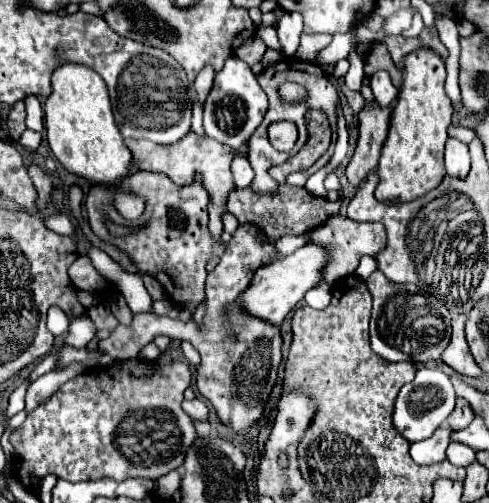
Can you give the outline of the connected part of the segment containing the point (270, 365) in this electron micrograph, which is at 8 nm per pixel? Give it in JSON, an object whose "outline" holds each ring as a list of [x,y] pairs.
{"outline":[[[254,224],[238,226],[226,254],[208,274],[206,312],[202,326],[198,326],[194,320],[178,326],[176,320],[164,316],[136,314],[130,326],[118,324],[110,338],[98,342],[100,354],[108,354],[114,360],[130,360],[136,358],[140,350],[158,334],[188,340],[202,358],[202,366],[198,370],[198,392],[212,402],[220,422],[230,426],[238,436],[246,436],[248,430],[262,418],[264,406],[272,394],[272,388],[276,386],[278,366],[282,362],[280,328],[252,316],[240,304],[240,294],[250,286],[254,272],[262,266],[264,260],[274,260],[274,256],[278,256],[276,248],[270,248],[270,244],[260,244],[256,234],[258,228],[254,228]]]}

